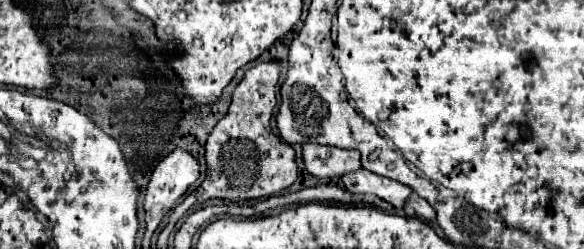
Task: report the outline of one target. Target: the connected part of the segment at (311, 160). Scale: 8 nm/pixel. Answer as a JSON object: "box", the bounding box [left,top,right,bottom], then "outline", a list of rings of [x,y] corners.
{"box":[304,144,360,178],"outline":[[[304,144],[306,170],[316,178],[340,178],[346,172],[360,170],[360,154],[356,150],[340,150],[320,144]]]}

